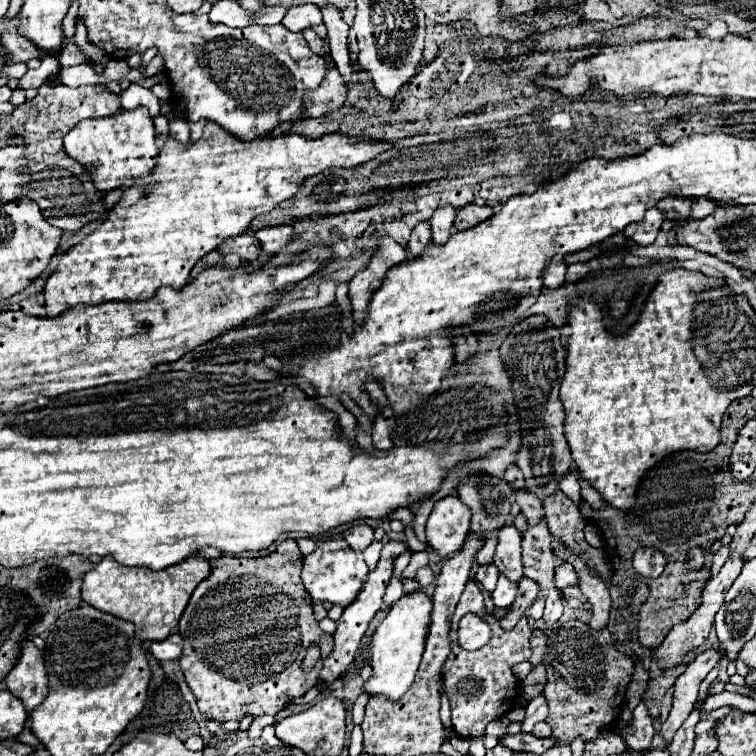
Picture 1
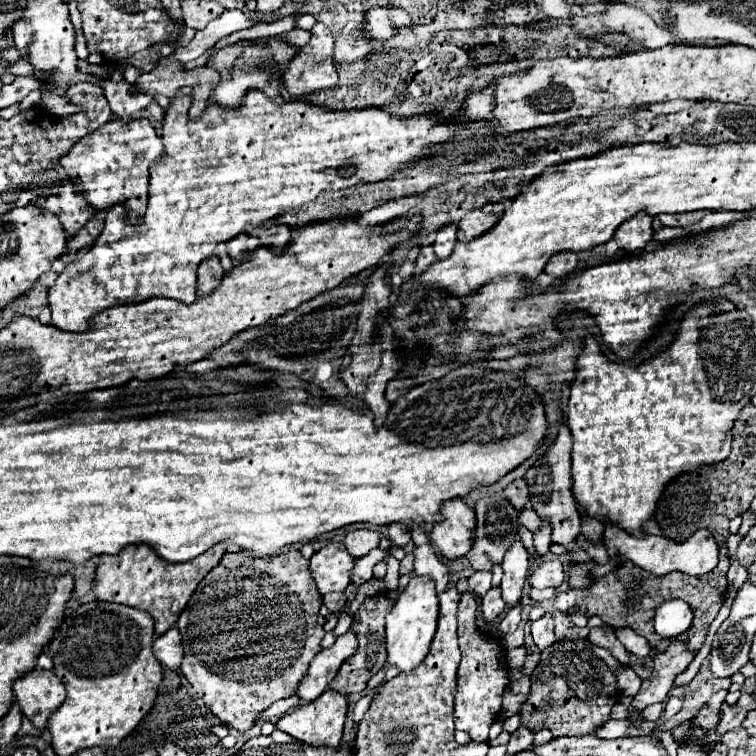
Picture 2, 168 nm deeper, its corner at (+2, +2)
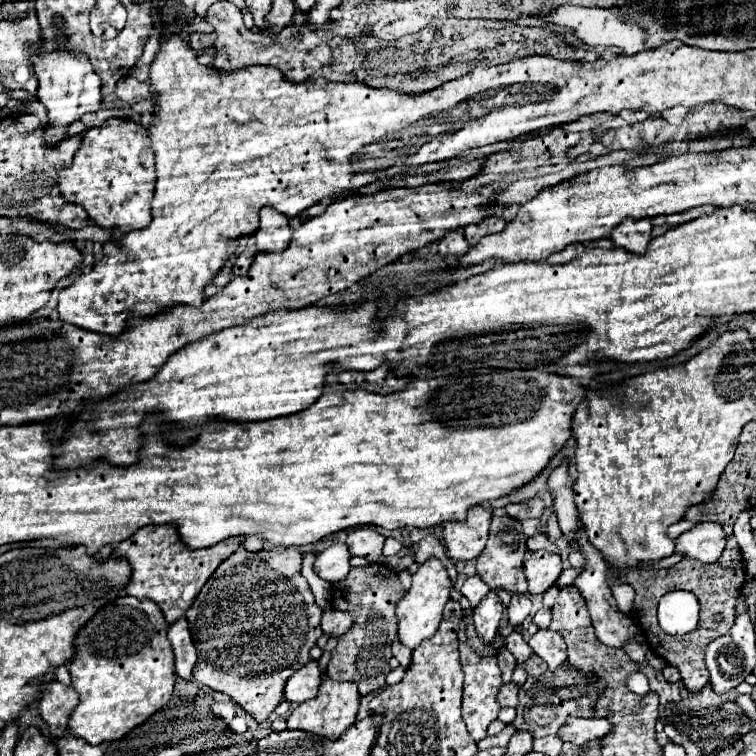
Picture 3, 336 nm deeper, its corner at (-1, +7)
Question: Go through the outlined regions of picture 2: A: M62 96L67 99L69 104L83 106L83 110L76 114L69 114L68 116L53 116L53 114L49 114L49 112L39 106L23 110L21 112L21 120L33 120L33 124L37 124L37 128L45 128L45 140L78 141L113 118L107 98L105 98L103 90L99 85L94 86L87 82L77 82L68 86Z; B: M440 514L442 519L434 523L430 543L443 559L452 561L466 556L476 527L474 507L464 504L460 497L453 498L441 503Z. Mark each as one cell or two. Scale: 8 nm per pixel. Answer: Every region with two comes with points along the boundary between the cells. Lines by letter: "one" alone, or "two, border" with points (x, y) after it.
A: one
B: one

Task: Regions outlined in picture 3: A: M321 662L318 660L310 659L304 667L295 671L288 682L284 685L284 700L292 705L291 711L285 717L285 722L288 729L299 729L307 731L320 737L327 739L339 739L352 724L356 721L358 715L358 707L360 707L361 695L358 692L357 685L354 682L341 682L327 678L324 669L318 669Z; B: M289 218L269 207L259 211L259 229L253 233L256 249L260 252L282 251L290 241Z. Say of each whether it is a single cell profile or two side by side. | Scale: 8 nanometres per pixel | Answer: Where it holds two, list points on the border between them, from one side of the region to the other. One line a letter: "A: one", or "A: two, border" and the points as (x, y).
A: two, border (324, 673), (319, 682), (317, 693), (311, 698), (292, 706)
B: one

